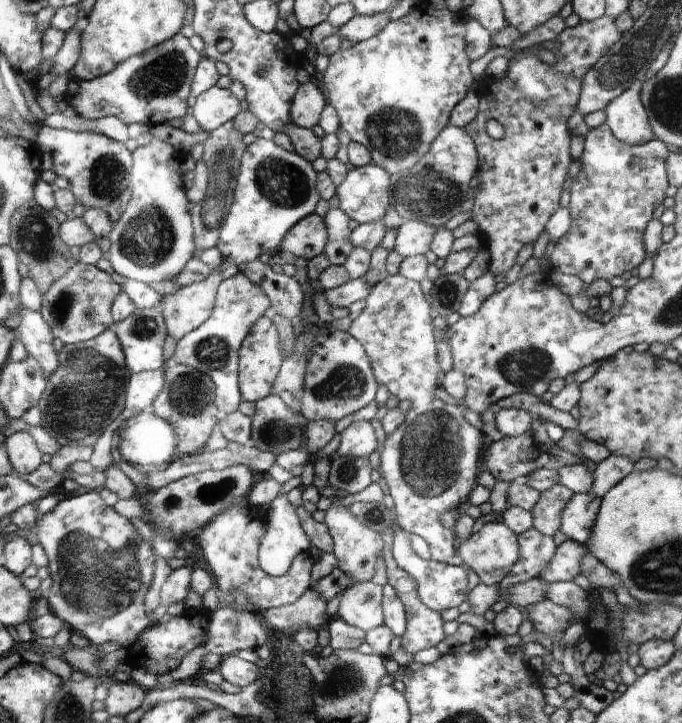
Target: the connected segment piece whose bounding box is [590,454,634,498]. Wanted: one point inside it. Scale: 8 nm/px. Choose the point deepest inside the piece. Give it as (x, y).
(610, 471)

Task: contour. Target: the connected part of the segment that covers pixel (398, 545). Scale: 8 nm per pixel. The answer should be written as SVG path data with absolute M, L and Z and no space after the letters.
M398 530L393 534L393 557L406 572L410 573L414 580L417 580L417 592L420 594L421 600L435 611L442 612L446 608L454 608L460 606L462 602L467 600L466 590L468 590L468 572L464 566L454 566L440 561L424 560L420 558L412 550L410 540L408 540L410 532L408 530Z

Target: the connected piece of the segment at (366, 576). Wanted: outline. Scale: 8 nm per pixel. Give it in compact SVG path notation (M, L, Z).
M337 497L330 499L329 507L325 510L324 523L333 538L333 549L338 567L342 568L352 582L370 582L375 574L375 567L380 554L383 554L383 540L381 535L371 528L360 524L349 507L339 504Z

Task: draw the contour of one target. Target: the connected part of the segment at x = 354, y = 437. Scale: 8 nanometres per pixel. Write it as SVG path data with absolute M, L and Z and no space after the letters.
M354 420L340 433L340 438L337 450L340 455L368 458L378 448L378 440L370 421Z

